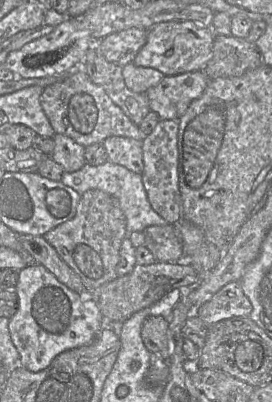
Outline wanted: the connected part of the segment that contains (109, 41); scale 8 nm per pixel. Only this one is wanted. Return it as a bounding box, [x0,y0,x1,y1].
[99,28,148,67]

